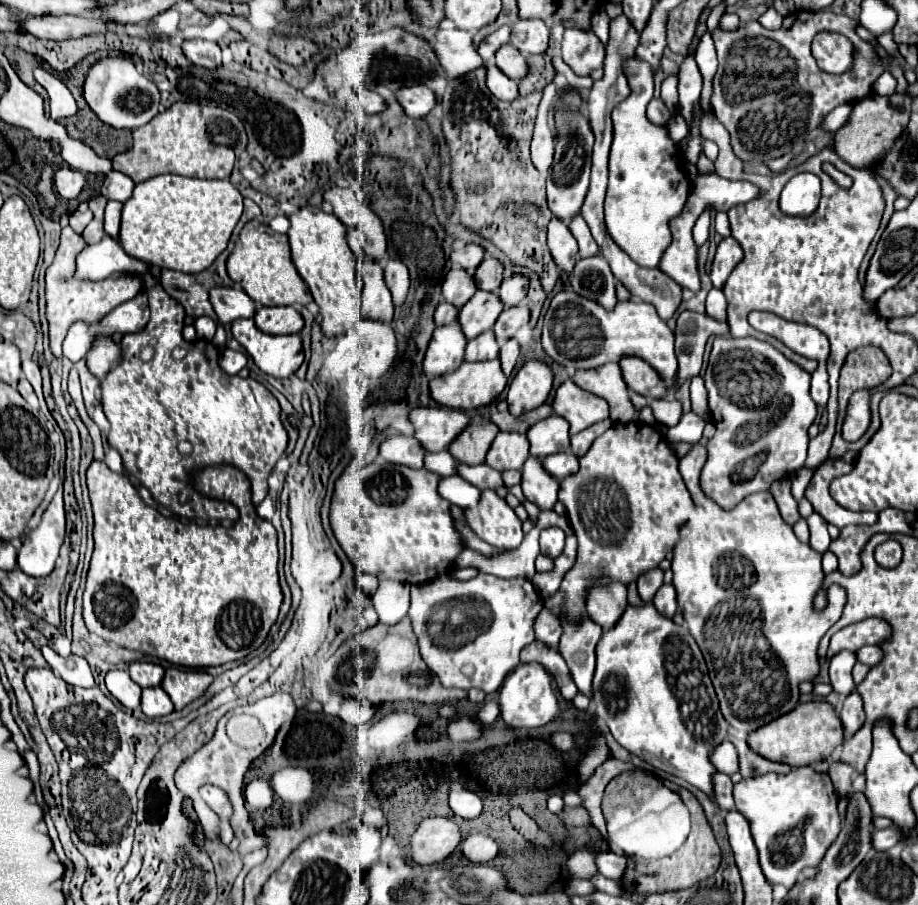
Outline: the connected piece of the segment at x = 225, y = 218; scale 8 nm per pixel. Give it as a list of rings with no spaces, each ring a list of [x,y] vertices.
[[[161,174],[141,184],[135,184],[133,196],[123,204],[121,210],[119,244],[129,256],[143,260],[147,264],[187,274],[203,272],[227,248],[227,242],[241,212],[243,212],[243,196],[229,180],[199,180],[175,174]]]

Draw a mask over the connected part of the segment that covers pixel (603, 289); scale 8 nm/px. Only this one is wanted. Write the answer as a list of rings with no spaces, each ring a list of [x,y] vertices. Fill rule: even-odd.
[[[601,254],[577,260],[571,276],[571,286],[577,294],[599,302],[607,310],[617,304],[615,276],[611,274],[611,268]]]

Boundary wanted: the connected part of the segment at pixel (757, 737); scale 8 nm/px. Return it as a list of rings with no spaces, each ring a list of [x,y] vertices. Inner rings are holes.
[[[825,700],[801,702],[789,714],[783,714],[777,720],[755,730],[747,742],[755,752],[759,752],[769,760],[783,762],[793,768],[809,766],[813,762],[831,758],[833,750],[843,742],[843,724],[839,722],[839,716],[835,714],[835,708],[829,702]]]

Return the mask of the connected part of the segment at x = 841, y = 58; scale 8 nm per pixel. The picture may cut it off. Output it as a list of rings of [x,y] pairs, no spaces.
[[[819,32],[811,44],[817,66],[829,74],[843,74],[851,70],[855,60],[855,46],[847,36],[835,32]]]

